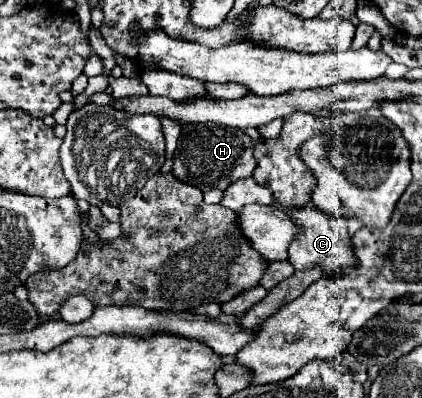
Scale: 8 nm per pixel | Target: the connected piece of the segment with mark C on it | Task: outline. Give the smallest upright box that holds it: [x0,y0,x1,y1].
[284,205,356,273]

